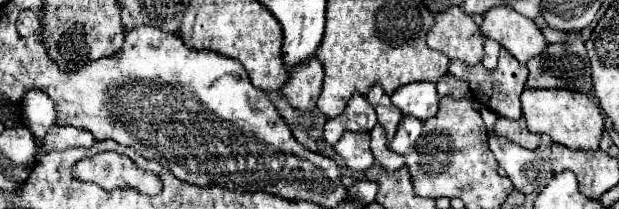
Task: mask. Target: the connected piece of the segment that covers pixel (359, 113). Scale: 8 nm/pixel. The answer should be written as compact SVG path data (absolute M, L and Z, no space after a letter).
M351 95L345 111L335 119L327 119L325 139L329 145L335 145L341 139L343 131L369 133L375 125L377 125L375 109L367 103L363 95Z

